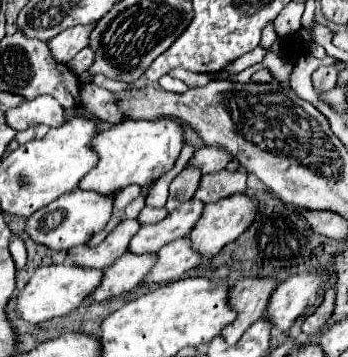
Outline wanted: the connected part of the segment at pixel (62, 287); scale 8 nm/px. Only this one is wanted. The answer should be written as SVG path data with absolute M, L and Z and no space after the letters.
M68 263L40 267L18 297L18 311L28 323L42 323L52 317L68 315L90 297L90 293L98 287L98 281L102 281L100 269L78 269L78 265Z

